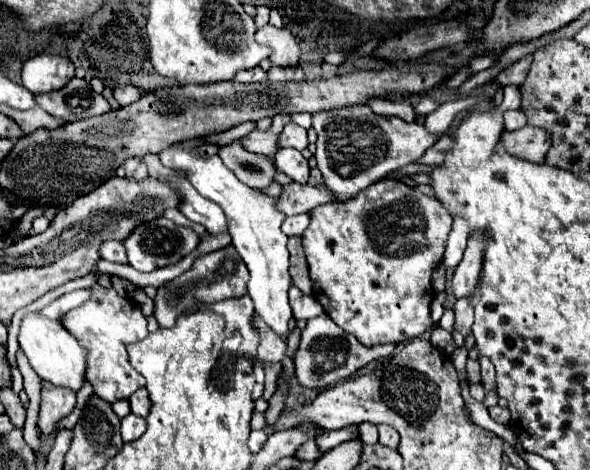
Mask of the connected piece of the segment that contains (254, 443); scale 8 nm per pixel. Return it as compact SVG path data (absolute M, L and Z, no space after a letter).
M253 430L253 432L251 432L251 436L249 436L249 450L251 450L253 454L255 454L255 452L259 452L259 450L263 448L265 440L267 440L265 430Z

